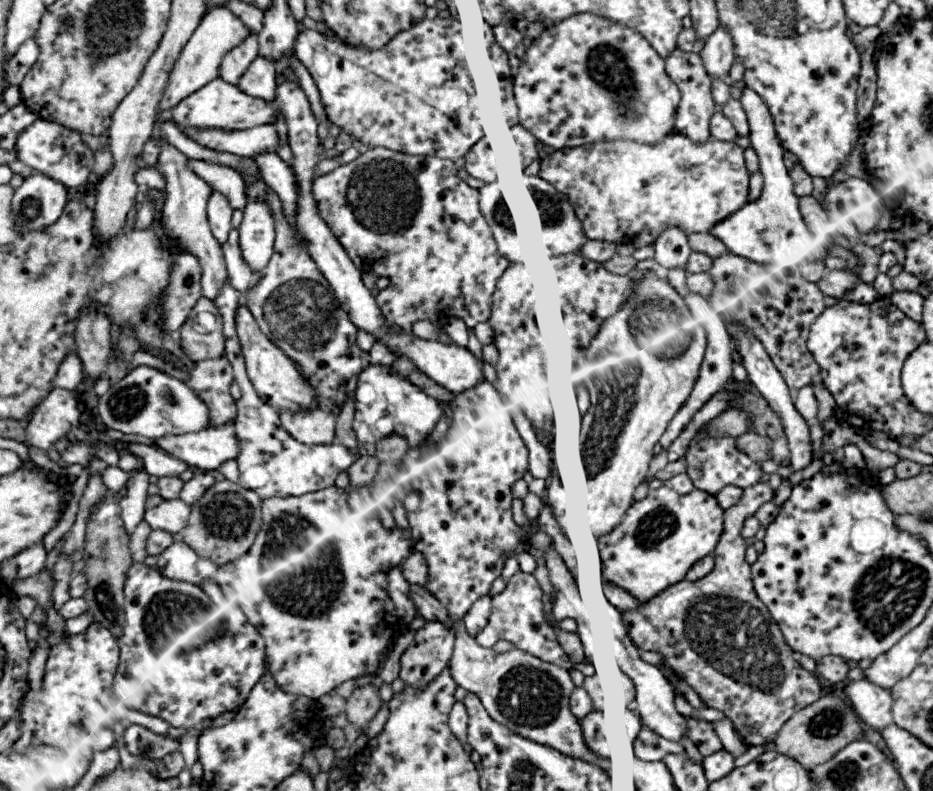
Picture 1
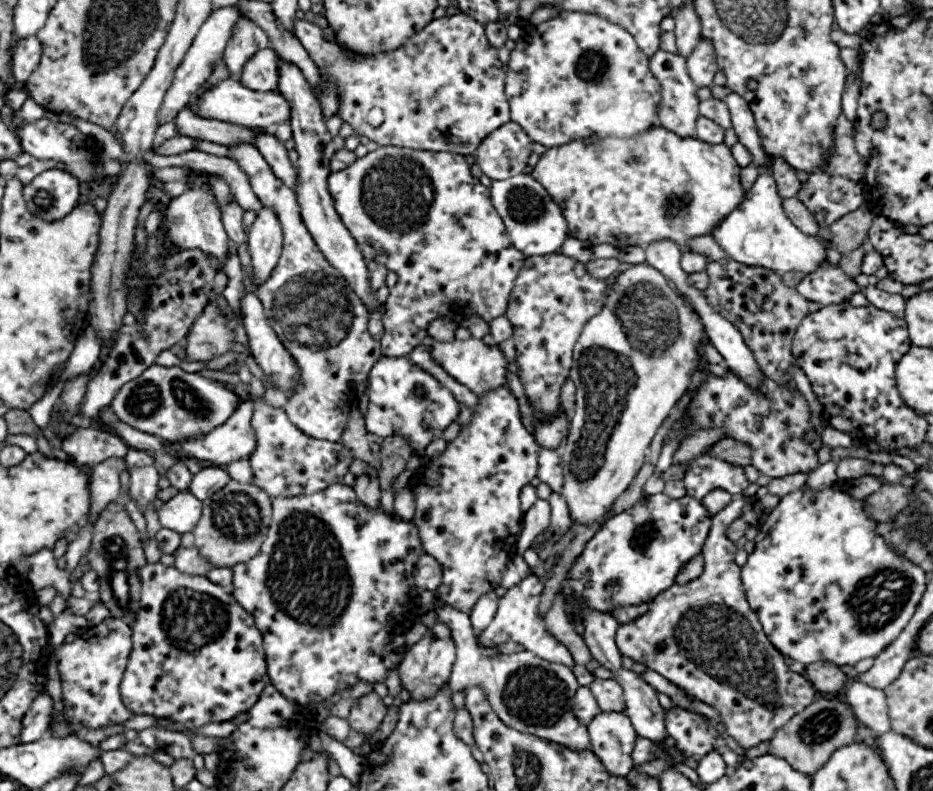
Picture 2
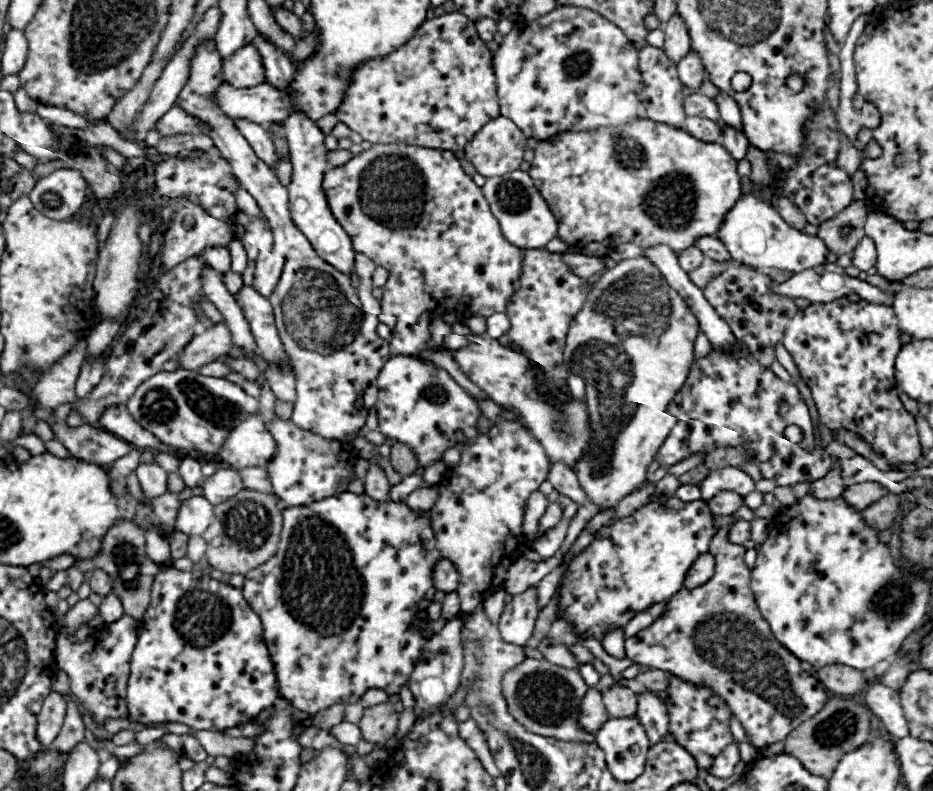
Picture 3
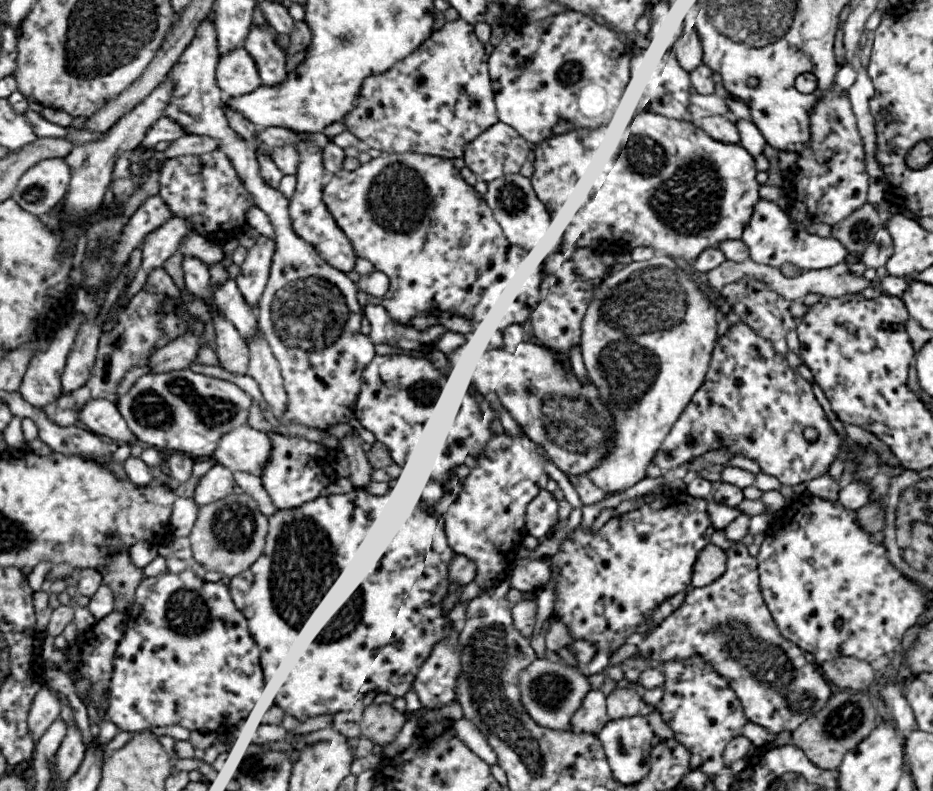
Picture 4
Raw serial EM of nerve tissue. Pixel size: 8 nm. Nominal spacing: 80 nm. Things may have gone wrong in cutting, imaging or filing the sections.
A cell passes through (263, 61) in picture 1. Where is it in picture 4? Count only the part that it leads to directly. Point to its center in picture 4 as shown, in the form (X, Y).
(237, 74)

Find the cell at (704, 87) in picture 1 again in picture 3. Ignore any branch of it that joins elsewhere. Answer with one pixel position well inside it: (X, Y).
(660, 100)

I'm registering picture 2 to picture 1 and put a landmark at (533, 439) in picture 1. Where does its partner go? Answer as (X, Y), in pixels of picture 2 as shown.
(540, 439)

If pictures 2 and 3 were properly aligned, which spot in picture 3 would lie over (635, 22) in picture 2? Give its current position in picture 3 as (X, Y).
(627, 19)

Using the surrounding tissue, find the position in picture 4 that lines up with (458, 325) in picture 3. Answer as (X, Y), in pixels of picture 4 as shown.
(458, 330)

